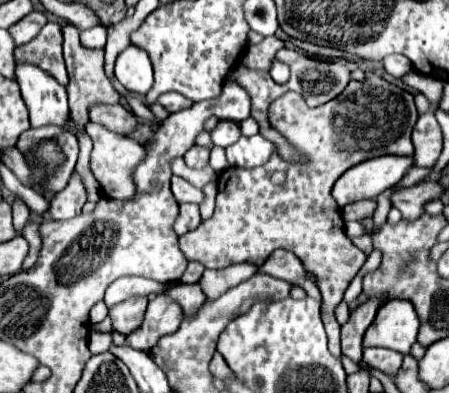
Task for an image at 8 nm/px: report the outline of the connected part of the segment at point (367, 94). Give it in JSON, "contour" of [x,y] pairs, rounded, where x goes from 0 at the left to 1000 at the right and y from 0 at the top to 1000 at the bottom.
{"contour":[[[817,191],[813,206],[782,206],[773,226],[746,247],[742,257],[715,272],[684,272],[679,252],[653,232],[626,242],[599,267],[599,313],[626,336],[650,366],[661,366],[670,394],[684,399],[675,415],[644,415],[621,399],[612,384],[599,410],[572,430],[501,430],[488,440],[488,491],[483,522],[470,557],[452,562],[434,588],[421,588],[399,603],[403,639],[421,664],[443,664],[461,684],[497,684],[523,669],[563,669],[586,674],[595,654],[612,634],[639,634],[666,654],[679,684],[697,690],[715,710],[715,802],[719,827],[733,858],[733,893],[746,908],[759,908],[755,883],[755,822],[742,807],[742,786],[764,766],[764,746],[777,715],[795,700],[804,674],[813,669],[817,649],[795,634],[782,608],[768,598],[768,567],[759,552],[759,532],[737,501],[742,466],[786,420],[840,399],[840,394],[915,394],[915,333],[929,313],[929,277],[920,262],[920,242],[893,221],[862,211],[840,191]]]}

